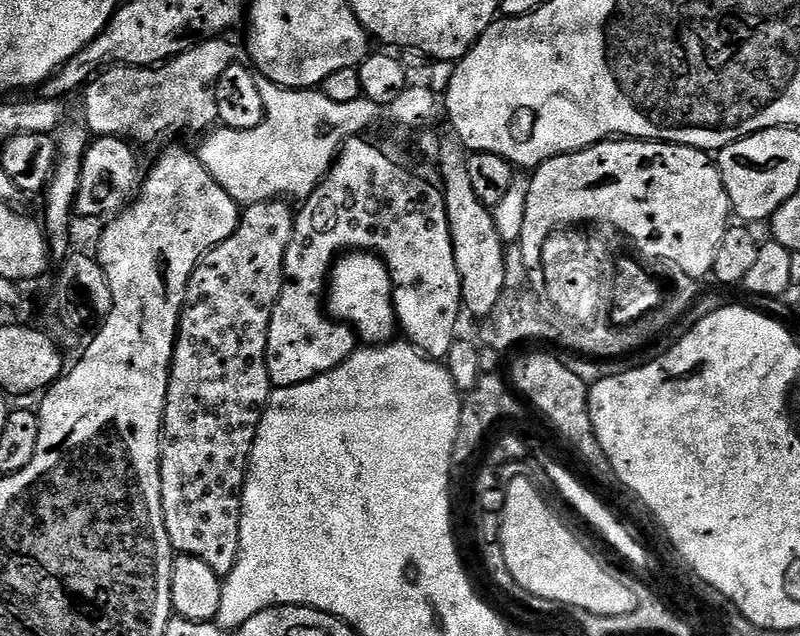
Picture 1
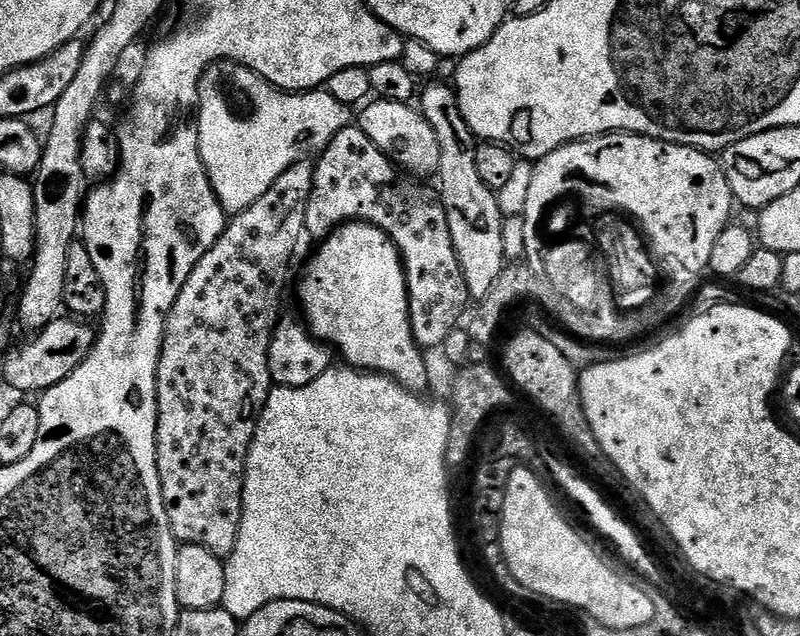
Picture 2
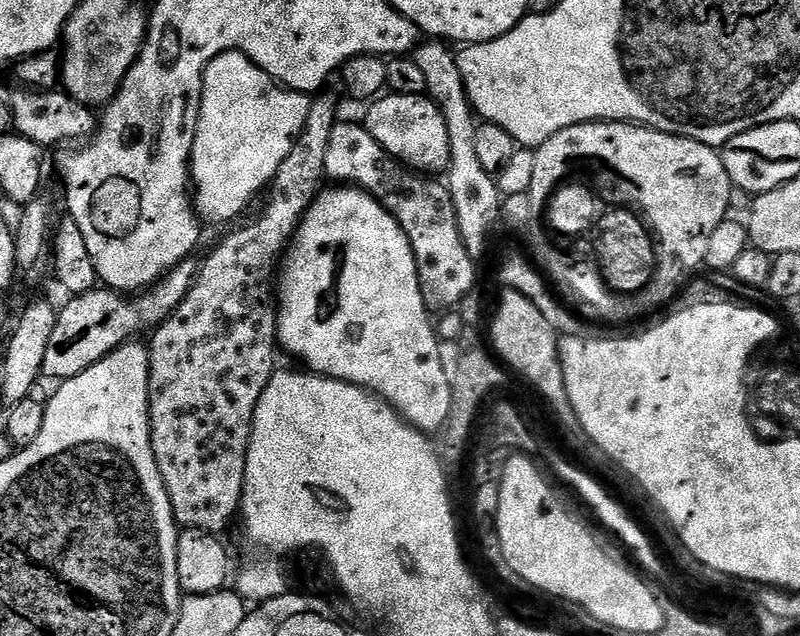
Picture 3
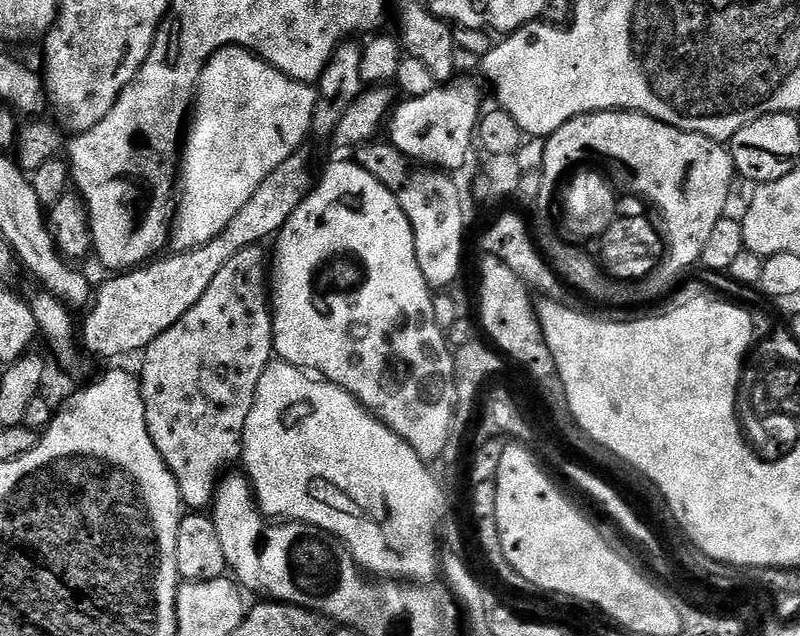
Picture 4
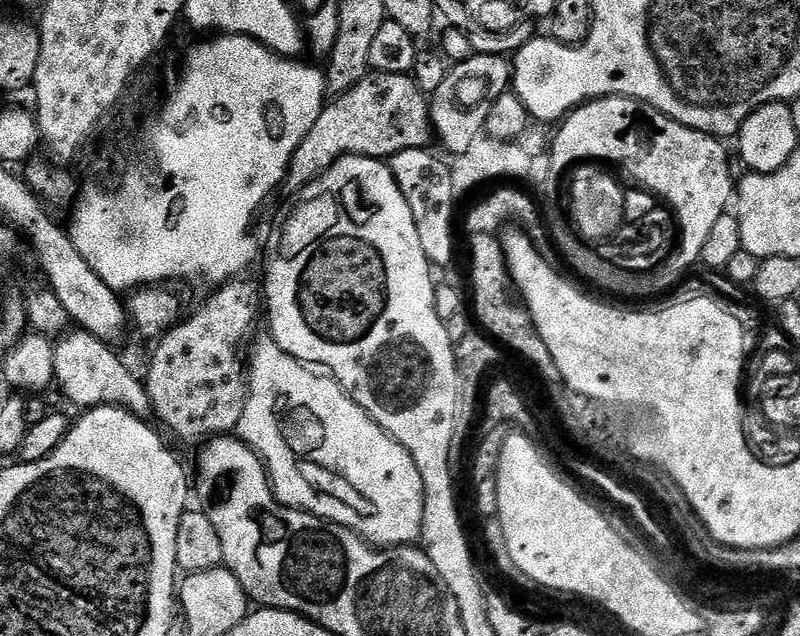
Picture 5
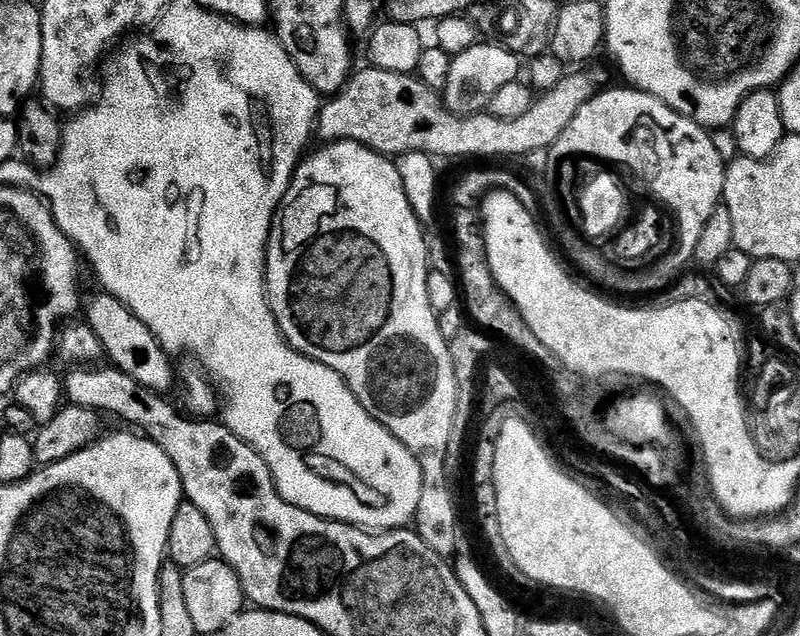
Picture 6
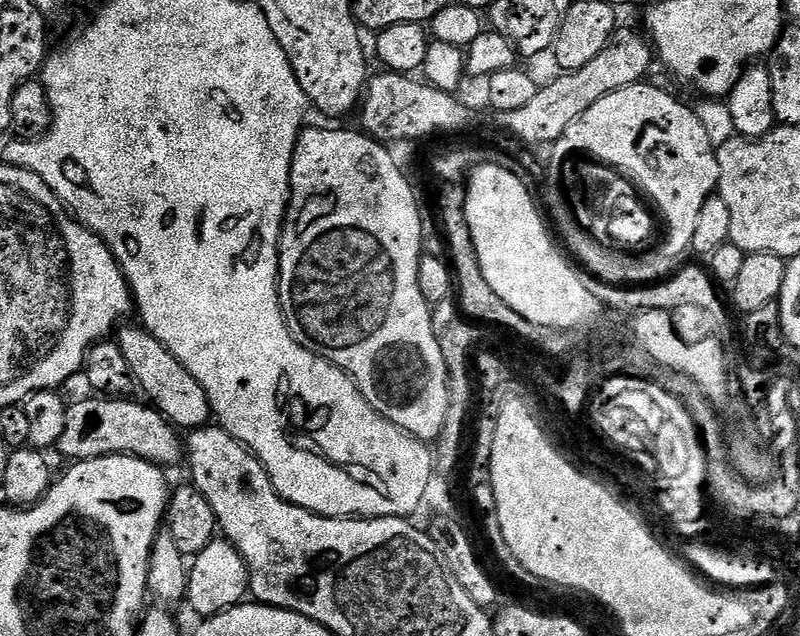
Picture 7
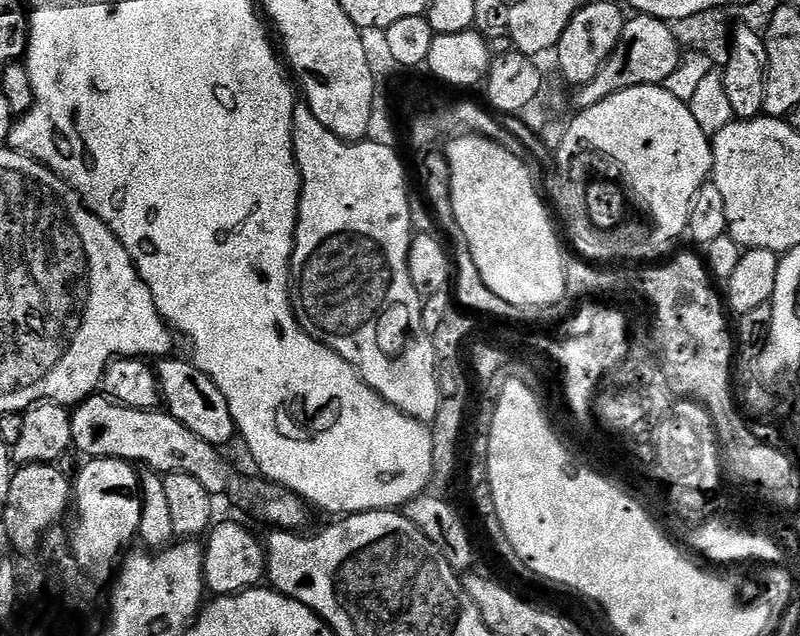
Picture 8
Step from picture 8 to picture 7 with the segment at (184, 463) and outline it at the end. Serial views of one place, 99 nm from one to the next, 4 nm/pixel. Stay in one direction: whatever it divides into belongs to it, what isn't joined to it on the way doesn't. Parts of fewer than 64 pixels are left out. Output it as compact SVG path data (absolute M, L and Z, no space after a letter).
M92 398L69 403L66 408L66 426L58 445L58 452L68 462L93 460L103 456L137 456L159 468L171 470L186 456L186 444L175 424L168 423L162 413L147 403L139 404L133 398Z

